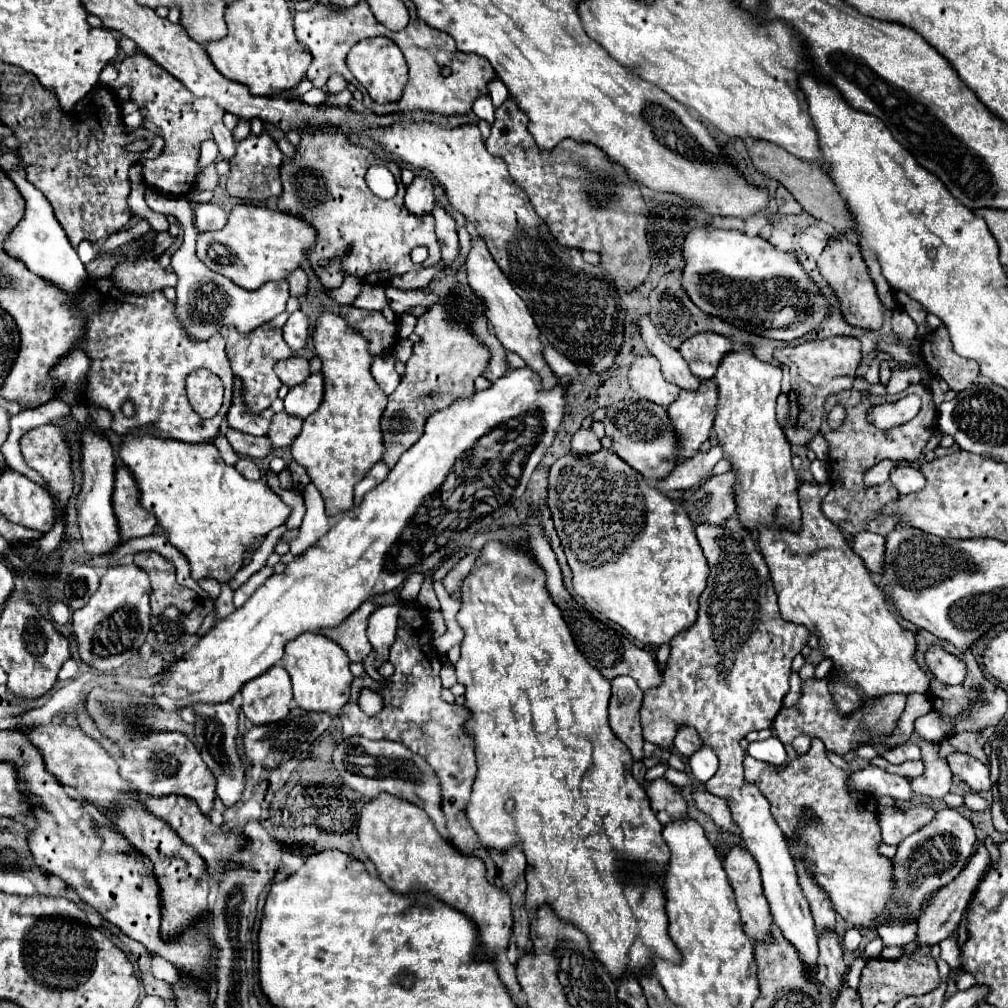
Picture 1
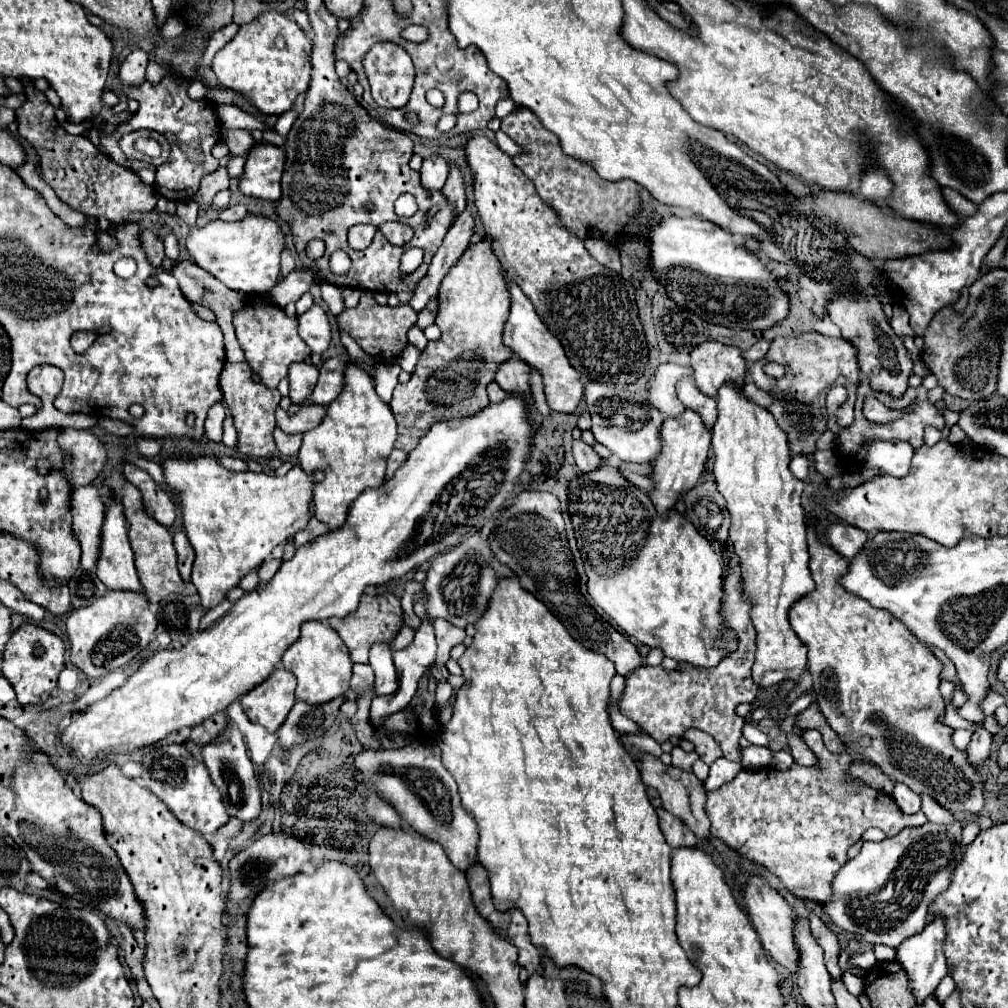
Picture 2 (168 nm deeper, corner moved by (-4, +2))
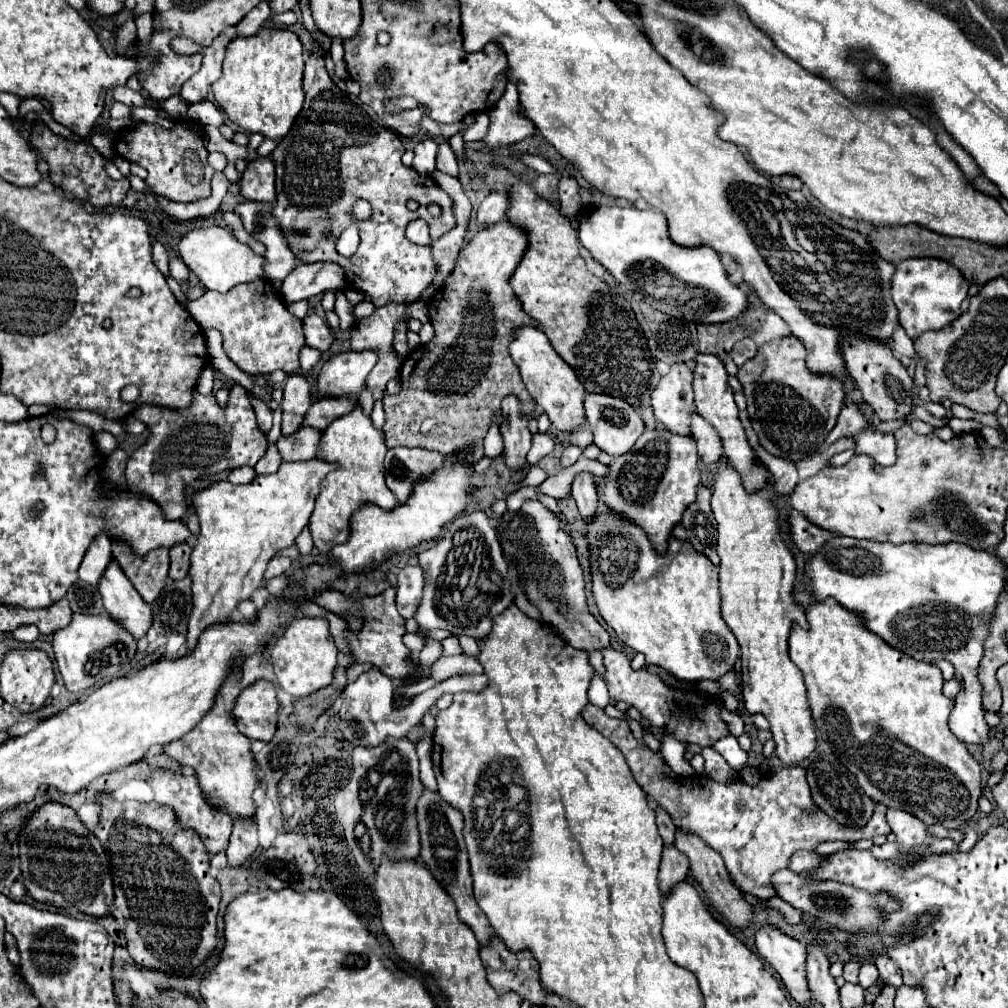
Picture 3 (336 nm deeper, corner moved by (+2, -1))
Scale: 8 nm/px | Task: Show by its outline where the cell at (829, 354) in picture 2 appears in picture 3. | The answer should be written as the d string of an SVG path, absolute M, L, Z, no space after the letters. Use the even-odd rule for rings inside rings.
M783 336L763 344L751 360L739 366L737 378L747 398L751 426L757 432L759 444L769 454L795 462L819 452L807 448L815 448L819 436L825 438L835 426L843 402L843 388L839 380L813 376L805 368L805 346L795 336Z

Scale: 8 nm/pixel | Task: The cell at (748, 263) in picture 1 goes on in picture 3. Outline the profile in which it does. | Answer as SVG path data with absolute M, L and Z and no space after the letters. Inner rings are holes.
M597 204L589 212L583 214L581 224L577 228L579 242L589 250L591 258L601 264L619 284L625 284L629 290L643 294L643 300L653 306L655 310L661 310L669 316L691 320L691 322L703 322L703 324L715 324L725 322L735 316L739 316L747 308L747 292L743 292L739 286L731 284L723 266L719 254L709 246L699 248L681 248L669 240L665 216L657 210L639 210L635 206L603 206Z

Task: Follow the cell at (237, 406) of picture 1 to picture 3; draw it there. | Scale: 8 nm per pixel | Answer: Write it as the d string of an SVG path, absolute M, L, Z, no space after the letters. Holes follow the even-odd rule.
M233 384L229 390L227 408L221 408L215 396L203 396L193 390L193 402L185 410L171 410L161 406L139 406L133 416L143 420L151 428L151 436L145 446L137 448L127 460L127 488L133 492L149 494L165 512L169 520L181 520L189 506L185 486L211 474L225 470L255 466L265 454L267 440L255 420L255 410L249 402L245 388ZM175 452L175 454L173 454ZM165 472L165 474L161 474Z

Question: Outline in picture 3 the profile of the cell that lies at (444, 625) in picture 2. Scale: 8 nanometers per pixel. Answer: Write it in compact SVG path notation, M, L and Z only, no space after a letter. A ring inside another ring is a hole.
M449 636L445 638L443 642L443 656L455 656L455 654L463 654L461 646L459 646L459 640L455 636Z

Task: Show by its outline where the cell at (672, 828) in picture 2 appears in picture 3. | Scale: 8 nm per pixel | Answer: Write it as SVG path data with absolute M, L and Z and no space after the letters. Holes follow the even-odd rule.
M667 846L663 850L663 858L661 858L661 868L659 868L659 888L663 898L669 896L671 888L679 882L685 880L689 872L689 860L685 854L677 852L675 846Z

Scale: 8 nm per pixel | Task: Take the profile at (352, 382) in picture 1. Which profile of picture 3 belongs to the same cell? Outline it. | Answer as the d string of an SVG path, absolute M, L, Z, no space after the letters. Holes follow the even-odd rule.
M361 406L337 418L337 422L331 422L325 428L317 456L327 462L337 462L339 468L327 474L325 480L321 482L321 494L317 498L315 512L309 522L313 542L323 558L329 558L333 546L343 544L349 538L351 516L361 504L375 504L381 510L393 510L395 506L399 506L397 498L385 484L385 470L383 470L385 452L387 446L383 442L381 430L373 428L371 418L363 414Z

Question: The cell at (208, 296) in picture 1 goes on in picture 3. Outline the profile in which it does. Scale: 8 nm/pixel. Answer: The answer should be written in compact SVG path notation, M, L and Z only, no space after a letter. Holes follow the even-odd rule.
M335 262L299 264L283 282L281 292L285 302L299 302L321 292L339 290L345 286L345 274Z

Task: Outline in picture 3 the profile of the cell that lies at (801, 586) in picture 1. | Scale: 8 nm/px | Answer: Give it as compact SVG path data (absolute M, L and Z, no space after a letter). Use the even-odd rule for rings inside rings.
M823 600L821 604L811 604L811 608L807 612L807 620L811 626L809 630L803 630L799 626L793 626L793 630L791 630L789 658L803 672L809 706L813 710L813 720L819 728L821 738L831 744L833 754L855 774L859 786L865 790L865 794L869 794L869 798L875 804L883 804L885 808L905 810L913 816L917 816L927 826L933 826L933 824L941 824L945 828L965 826L977 812L977 800L981 796L981 768L979 768L979 762L969 754L967 746L961 740L957 740L957 736L953 736L953 732L947 726L947 718L953 708L953 700L943 696L943 692L941 692L941 686L943 686L941 670L933 664L913 660L911 656L905 656L903 652L889 648L889 644L885 644L883 640L877 640L877 636L873 636L873 632L865 632L865 628L861 628L861 624L857 624L857 616L849 616L849 612L845 612L845 608L841 608L841 604L837 604L835 600Z

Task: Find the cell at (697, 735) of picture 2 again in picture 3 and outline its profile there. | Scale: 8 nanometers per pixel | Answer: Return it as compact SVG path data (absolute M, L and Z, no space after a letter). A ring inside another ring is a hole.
M707 746L701 750L701 756L705 758L705 770L703 770L705 776L709 776L721 784L731 784L737 780L737 770L731 768L719 752L713 752L713 748Z

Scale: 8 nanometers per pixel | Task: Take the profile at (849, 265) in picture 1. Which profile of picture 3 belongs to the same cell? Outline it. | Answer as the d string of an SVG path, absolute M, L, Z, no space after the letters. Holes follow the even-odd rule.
M849 336L845 344L841 344L841 352L845 358L845 368L849 376L857 382L863 402L867 402L879 420L905 420L913 410L913 382L907 370L901 366L899 360L893 358L889 344L879 344L877 340L857 340Z

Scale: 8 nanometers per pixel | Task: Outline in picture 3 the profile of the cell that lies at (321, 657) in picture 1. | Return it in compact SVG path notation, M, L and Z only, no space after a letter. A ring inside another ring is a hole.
M293 618L275 640L271 650L273 670L277 674L279 686L291 694L295 700L309 696L325 688L333 680L333 670L337 666L337 648L329 634L329 622L325 618Z

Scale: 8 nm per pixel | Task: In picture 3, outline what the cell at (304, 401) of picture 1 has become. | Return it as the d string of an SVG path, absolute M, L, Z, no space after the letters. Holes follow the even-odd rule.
M361 350L361 352L343 352L333 356L319 374L319 390L323 394L341 396L341 394L359 394L361 408L367 416L373 410L373 396L365 386L365 378L377 364L379 354L375 350Z

